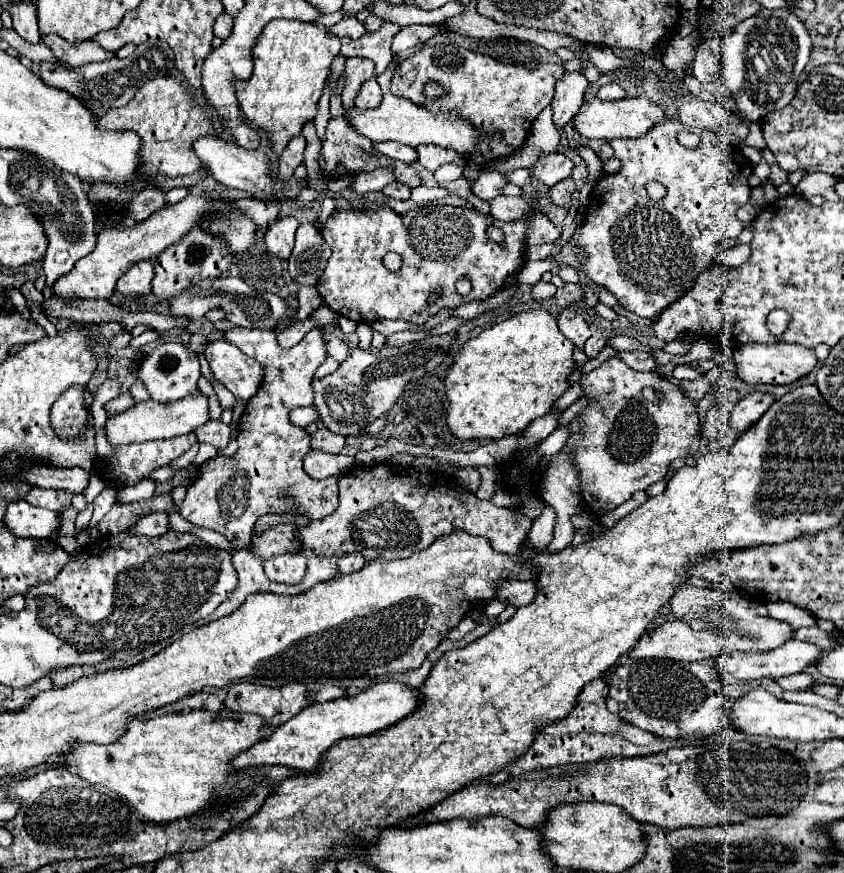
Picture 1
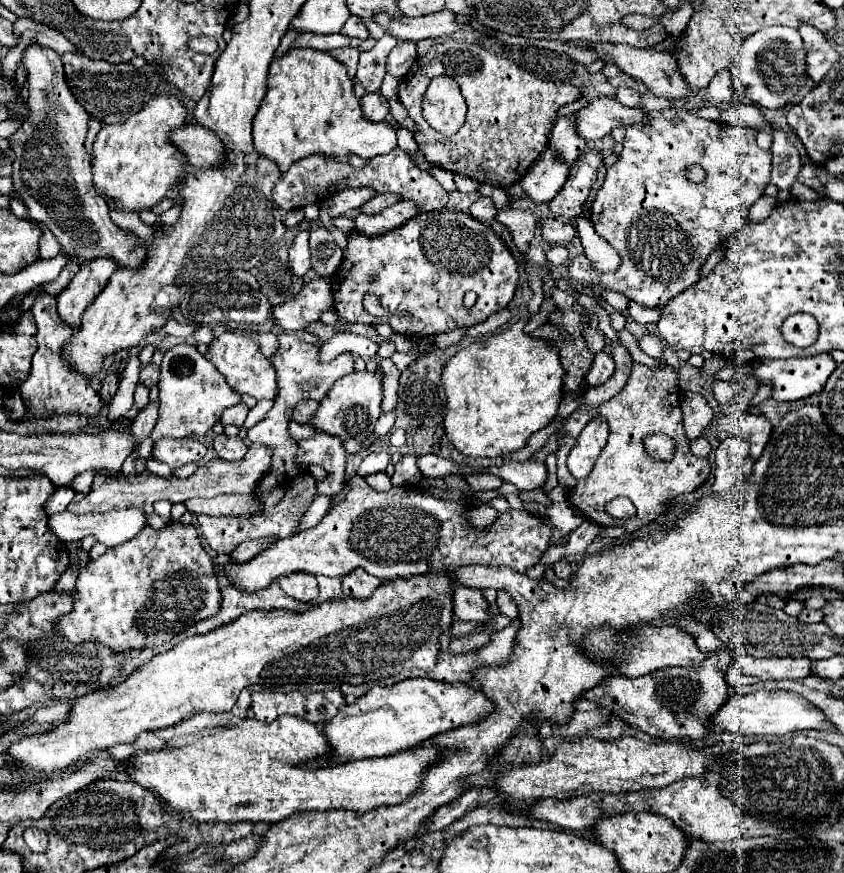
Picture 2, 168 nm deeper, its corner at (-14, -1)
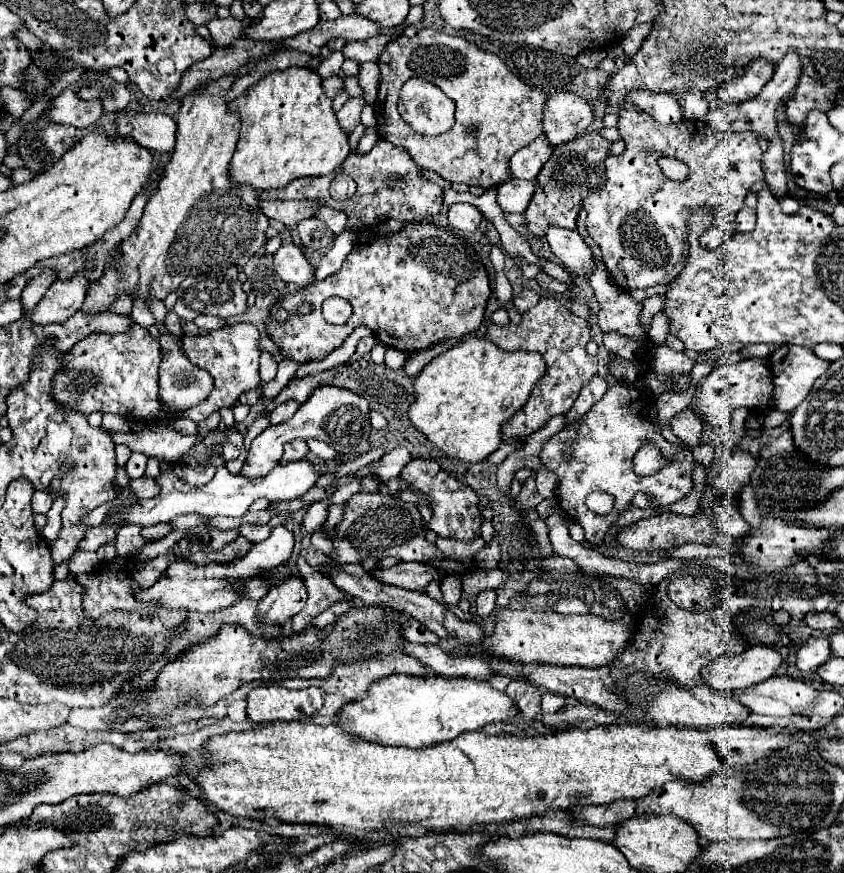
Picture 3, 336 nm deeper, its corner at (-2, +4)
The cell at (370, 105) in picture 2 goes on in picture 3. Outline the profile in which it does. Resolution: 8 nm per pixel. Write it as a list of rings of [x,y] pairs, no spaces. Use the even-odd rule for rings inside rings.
[[[349,99],[339,111],[337,111],[337,117],[339,117],[339,125],[343,125],[343,131],[345,133],[351,133],[359,123],[361,123],[361,111],[365,107],[365,101],[363,99]]]

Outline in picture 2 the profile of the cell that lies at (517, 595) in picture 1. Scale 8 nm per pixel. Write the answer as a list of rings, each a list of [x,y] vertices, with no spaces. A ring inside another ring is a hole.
[[[499,590],[499,592],[497,592],[497,608],[499,608],[499,612],[501,612],[501,614],[505,614],[505,616],[507,616],[507,618],[511,618],[511,620],[515,620],[515,618],[519,616],[517,604],[513,602],[511,594],[507,594],[507,592],[503,592],[503,590]]]

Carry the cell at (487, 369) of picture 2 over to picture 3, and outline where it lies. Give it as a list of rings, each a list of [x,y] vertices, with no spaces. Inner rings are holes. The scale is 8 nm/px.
[[[467,337],[461,343],[453,345],[443,355],[435,357],[431,363],[423,367],[423,371],[415,377],[415,403],[409,407],[411,423],[427,435],[441,451],[449,457],[457,457],[465,463],[479,463],[487,459],[493,451],[503,443],[501,431],[503,423],[509,421],[531,395],[535,383],[545,375],[545,361],[539,353],[533,351],[503,351],[493,345],[487,337]]]

